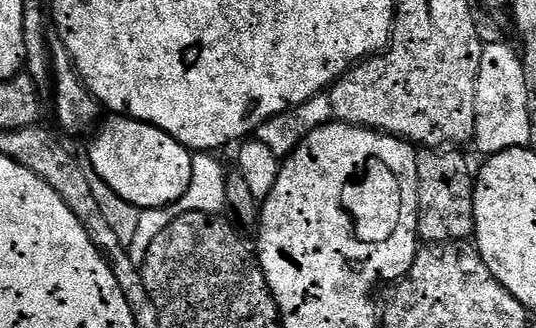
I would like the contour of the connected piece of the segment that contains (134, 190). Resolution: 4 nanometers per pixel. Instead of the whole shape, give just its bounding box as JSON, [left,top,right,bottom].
[88,117,194,209]

